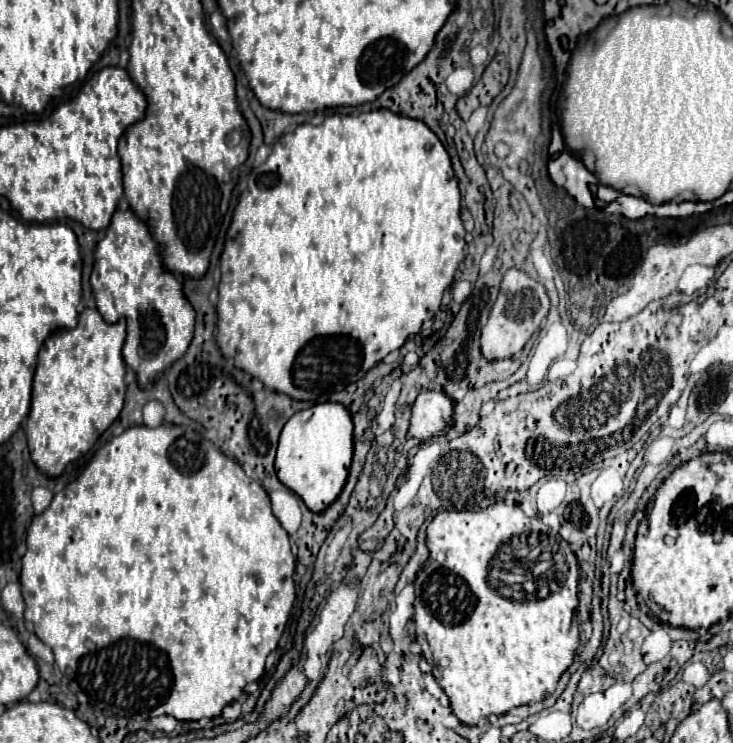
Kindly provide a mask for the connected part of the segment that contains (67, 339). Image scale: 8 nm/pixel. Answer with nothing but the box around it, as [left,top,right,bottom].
[26,310,126,478]

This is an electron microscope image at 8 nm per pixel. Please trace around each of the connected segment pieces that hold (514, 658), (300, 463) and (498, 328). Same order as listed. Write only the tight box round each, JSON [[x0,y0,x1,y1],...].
[[414,504,580,726],[278,402,354,514],[480,268,550,360]]

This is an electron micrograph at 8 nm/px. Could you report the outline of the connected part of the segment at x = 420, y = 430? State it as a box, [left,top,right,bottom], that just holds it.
[408,390,454,440]

